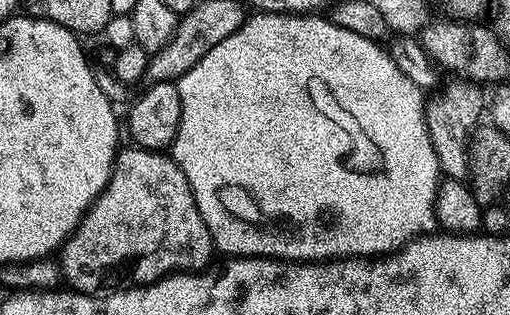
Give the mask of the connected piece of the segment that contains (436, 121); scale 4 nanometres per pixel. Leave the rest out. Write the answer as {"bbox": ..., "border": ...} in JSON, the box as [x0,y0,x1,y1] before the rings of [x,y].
{"bbox":[423,79,485,181],"border":[[[466,79],[451,80],[453,81],[444,89],[436,88],[426,98],[423,110],[425,127],[429,131],[429,143],[433,143],[433,151],[437,151],[440,174],[452,181],[462,181],[467,177],[467,144],[485,117],[485,97],[483,101],[483,93],[479,90],[482,88],[476,82]]]}

